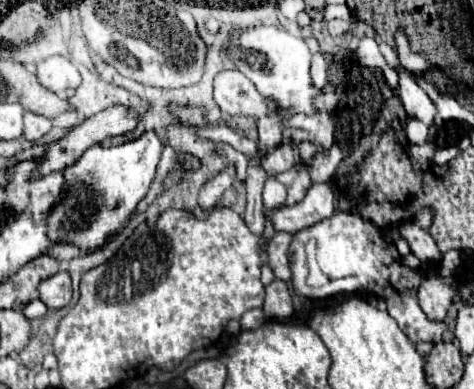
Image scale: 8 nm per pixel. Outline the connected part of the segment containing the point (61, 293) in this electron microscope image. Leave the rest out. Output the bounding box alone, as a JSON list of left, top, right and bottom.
[39,272,71,310]

